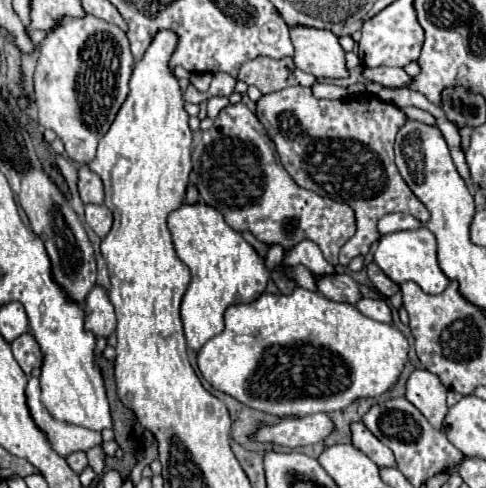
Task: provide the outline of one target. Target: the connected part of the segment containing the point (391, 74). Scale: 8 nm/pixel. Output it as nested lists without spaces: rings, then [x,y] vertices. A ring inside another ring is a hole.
[[[364,66],[362,68],[362,76],[366,80],[378,82],[382,86],[400,86],[400,88],[410,84],[410,80],[412,80],[402,68],[388,68],[388,66],[380,66],[380,68],[368,68],[368,66]]]

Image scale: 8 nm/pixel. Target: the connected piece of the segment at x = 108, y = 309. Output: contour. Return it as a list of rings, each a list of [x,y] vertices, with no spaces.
[[[96,286],[84,302],[84,328],[86,332],[92,332],[102,338],[110,338],[116,330],[116,316],[114,308],[108,300],[106,290]]]

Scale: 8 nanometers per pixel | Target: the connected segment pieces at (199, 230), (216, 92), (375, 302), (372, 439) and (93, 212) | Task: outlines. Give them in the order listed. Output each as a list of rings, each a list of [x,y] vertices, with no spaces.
[[[204,202],[180,204],[180,208],[170,212],[168,228],[178,258],[192,272],[192,282],[182,298],[180,316],[186,342],[198,352],[212,336],[224,330],[224,310],[230,304],[252,302],[266,290],[270,270],[264,264],[264,256],[260,256],[240,232],[232,230],[216,208]]]
[[[224,72],[213,74],[212,84],[206,92],[206,98],[210,96],[226,96],[229,97],[234,91],[236,79]]]
[[[360,298],[360,300],[356,302],[356,308],[358,308],[364,316],[370,316],[370,318],[374,318],[374,320],[378,320],[378,322],[386,322],[386,324],[392,322],[390,308],[388,308],[388,304],[386,304],[384,300],[380,300],[380,298]]]
[[[352,422],[350,432],[352,432],[352,444],[358,450],[362,450],[372,462],[376,462],[378,466],[396,466],[390,448],[386,448],[362,422]]]
[[[104,204],[85,205],[85,220],[100,238],[104,238],[112,228],[112,212]]]

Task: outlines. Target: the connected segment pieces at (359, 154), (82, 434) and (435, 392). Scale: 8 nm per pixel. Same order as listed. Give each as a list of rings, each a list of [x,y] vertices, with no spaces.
[[[290,86],[278,92],[264,94],[256,102],[256,116],[276,144],[276,152],[282,160],[284,170],[294,178],[298,186],[332,198],[336,202],[344,202],[358,210],[358,230],[339,252],[339,264],[342,266],[348,266],[354,256],[368,254],[372,242],[378,240],[376,226],[384,214],[406,212],[422,222],[428,222],[428,208],[412,194],[394,164],[394,138],[398,130],[408,122],[408,116],[392,102],[382,102],[380,98],[366,92],[362,92],[362,96],[350,96],[348,100],[320,100],[312,94],[312,88]]]
[[[30,378],[26,386],[26,398],[28,398],[28,408],[36,420],[36,424],[46,432],[52,448],[60,456],[68,456],[70,452],[76,450],[88,450],[92,446],[102,444],[100,432],[94,432],[84,426],[74,426],[68,422],[60,422],[50,416],[46,406],[40,402],[40,382],[38,378]]]
[[[416,368],[406,380],[406,400],[410,400],[434,428],[444,430],[444,416],[448,412],[446,404],[448,388],[440,382],[436,374],[426,368]]]

